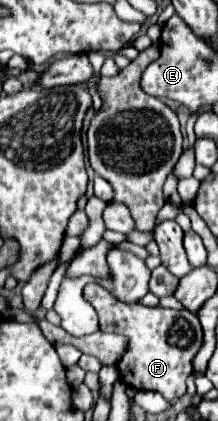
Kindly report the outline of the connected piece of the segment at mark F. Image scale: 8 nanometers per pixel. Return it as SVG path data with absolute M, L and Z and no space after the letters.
M90 283L84 287L84 299L96 309L100 317L100 331L120 333L128 339L128 351L120 359L118 373L120 379L138 391L158 391L166 401L178 399L186 393L186 377L192 373L192 359L202 345L202 327L194 313L182 309L146 307L142 303L118 301L110 291L100 287L100 283Z

